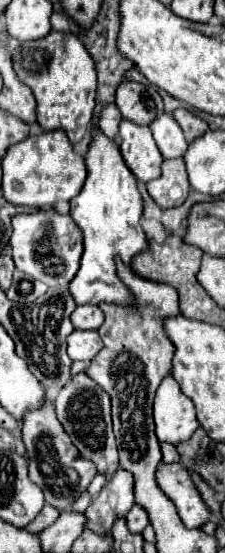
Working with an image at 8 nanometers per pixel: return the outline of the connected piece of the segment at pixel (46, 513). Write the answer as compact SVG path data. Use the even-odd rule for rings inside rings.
M45 505L43 509L41 509L41 513L25 527L29 533L33 533L33 535L39 535L43 529L47 529L57 517L61 515L61 511L59 509L55 509L55 507L51 507L51 505Z

